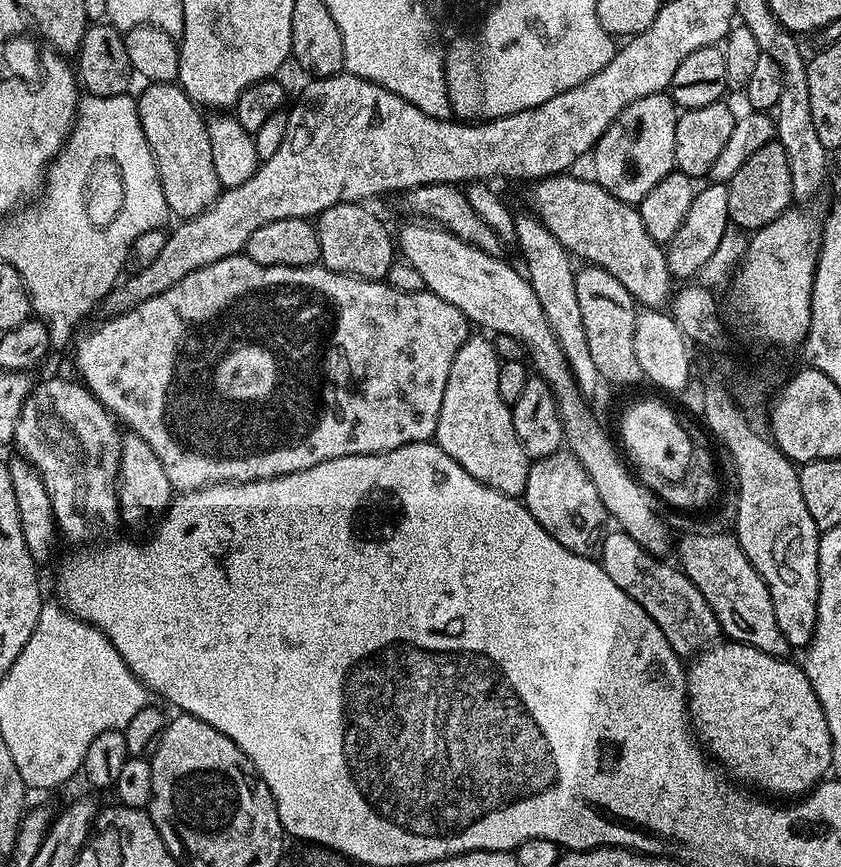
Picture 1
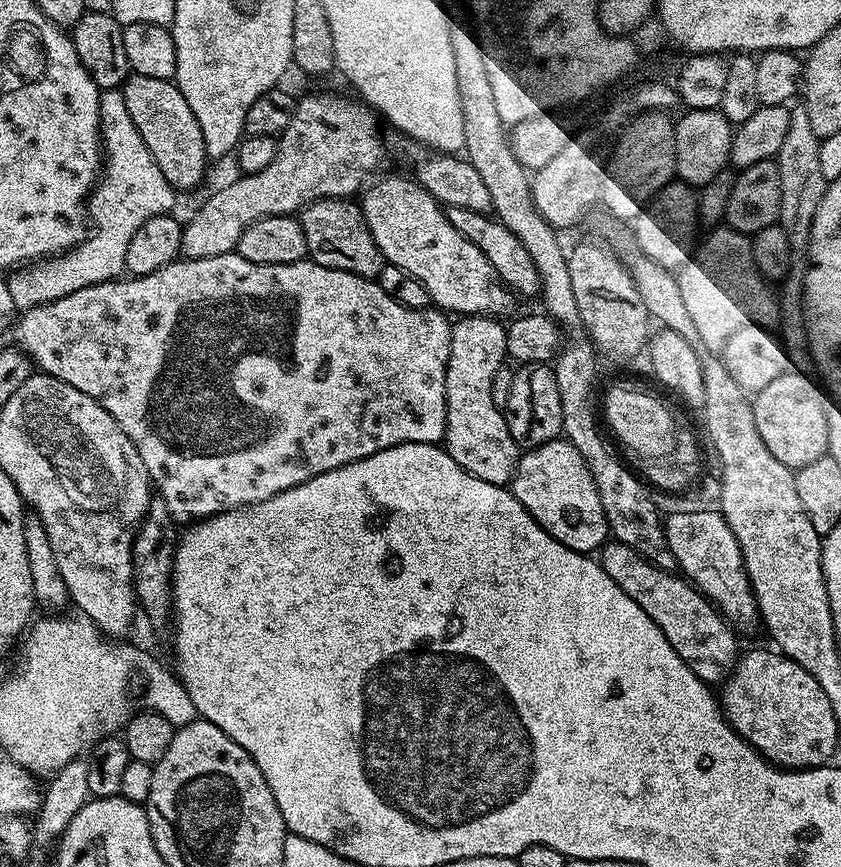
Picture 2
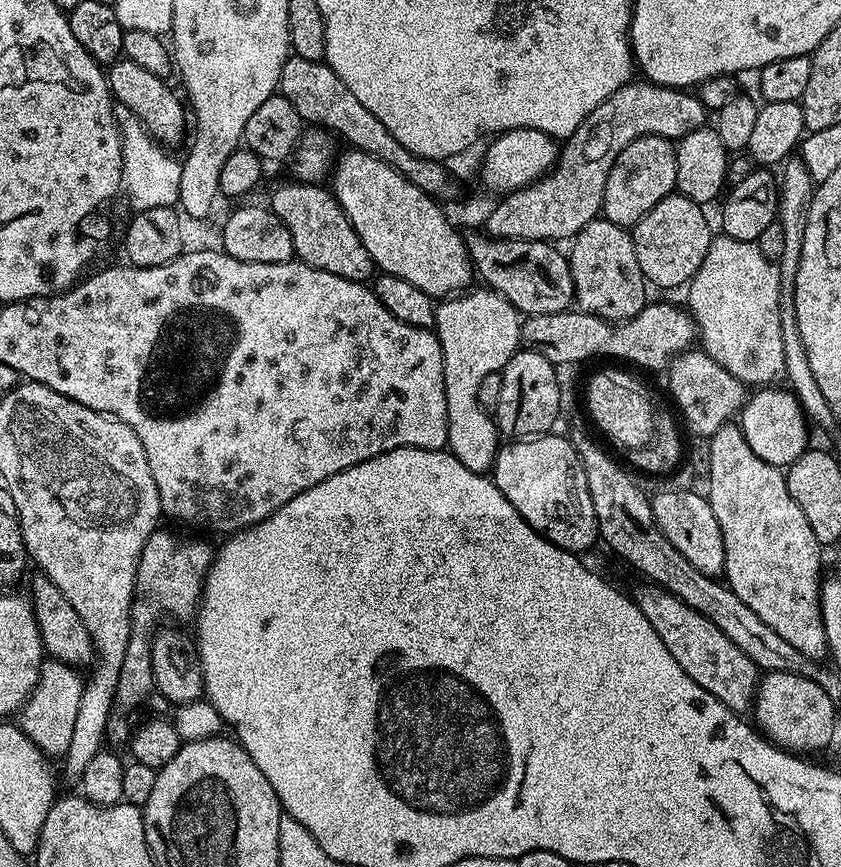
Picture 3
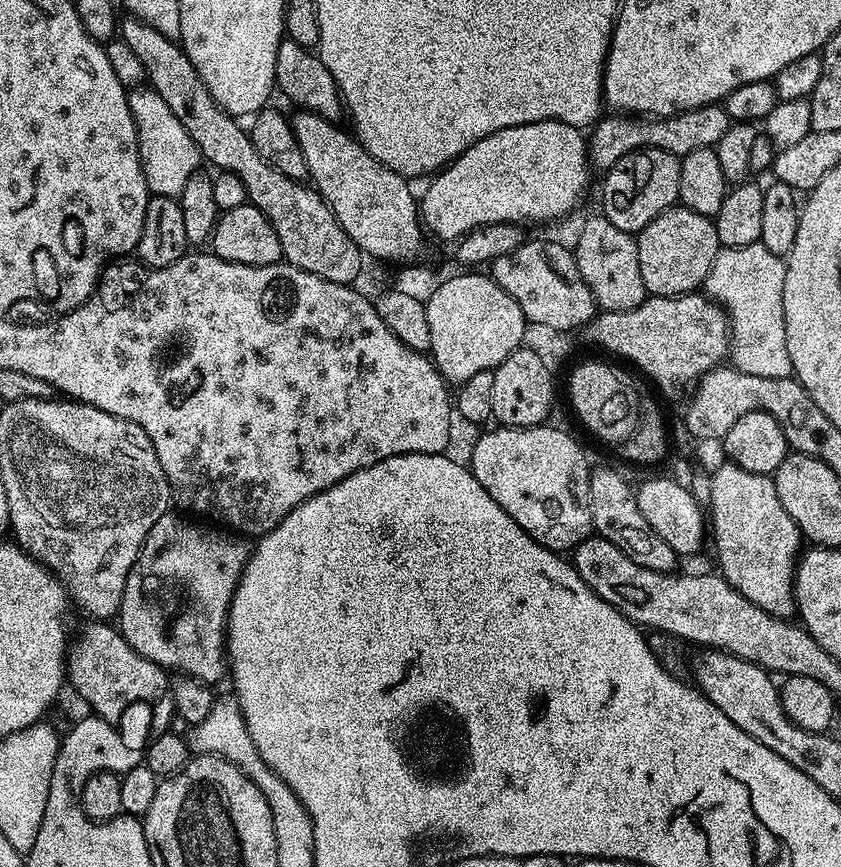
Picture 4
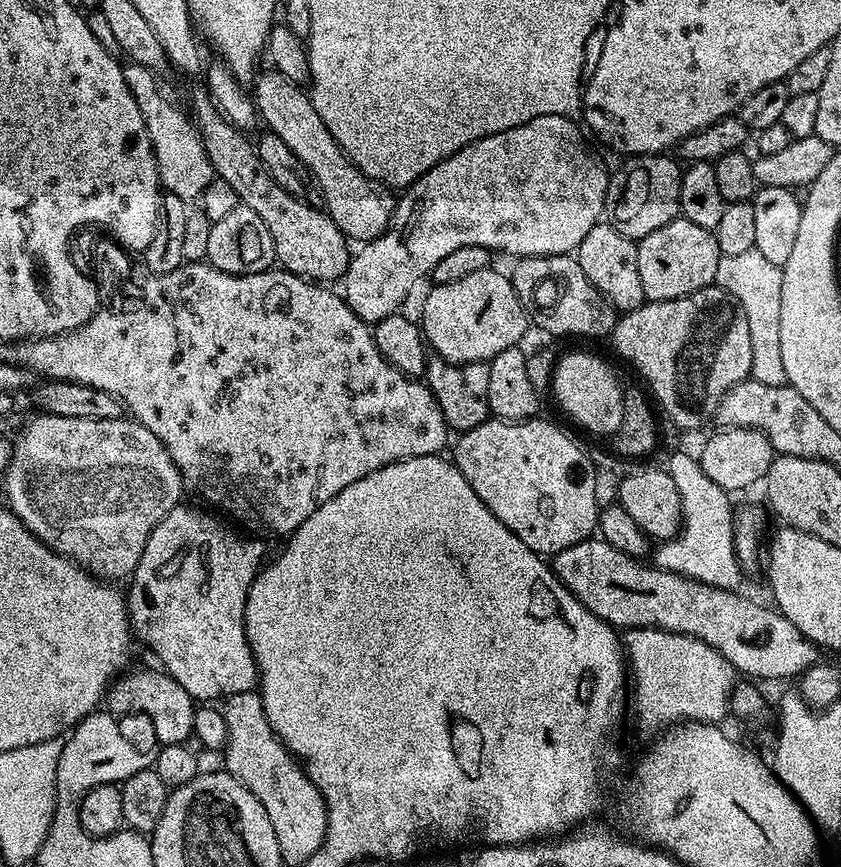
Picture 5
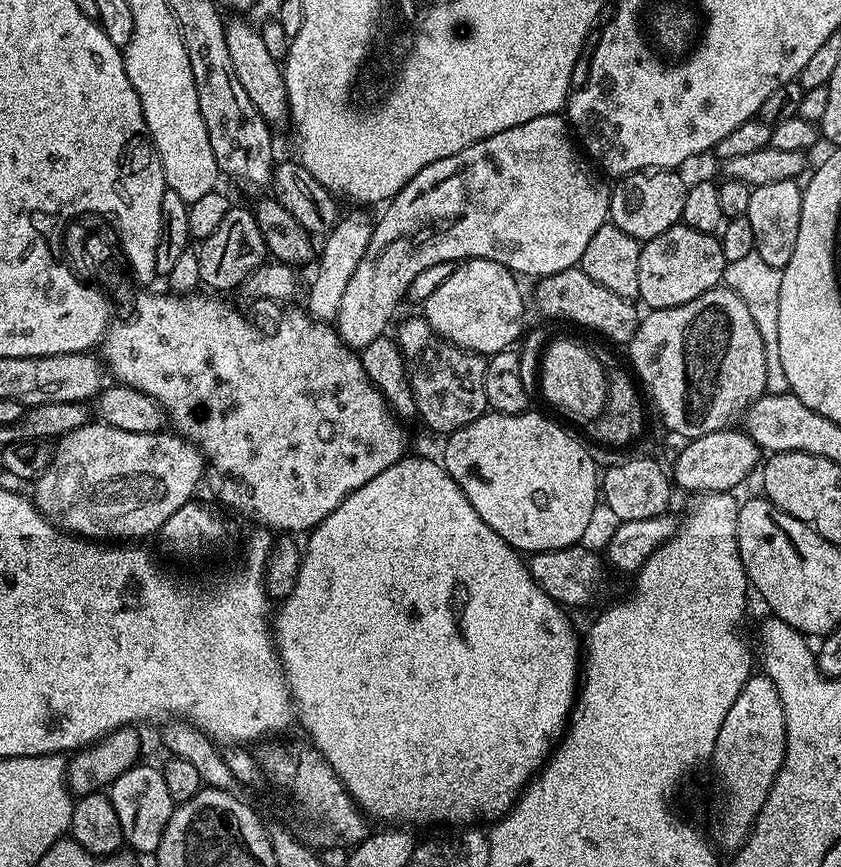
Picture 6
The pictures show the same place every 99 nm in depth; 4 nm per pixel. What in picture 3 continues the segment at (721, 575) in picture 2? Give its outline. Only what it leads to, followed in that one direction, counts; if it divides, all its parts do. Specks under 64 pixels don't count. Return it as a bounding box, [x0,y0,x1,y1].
[651,490,724,578]

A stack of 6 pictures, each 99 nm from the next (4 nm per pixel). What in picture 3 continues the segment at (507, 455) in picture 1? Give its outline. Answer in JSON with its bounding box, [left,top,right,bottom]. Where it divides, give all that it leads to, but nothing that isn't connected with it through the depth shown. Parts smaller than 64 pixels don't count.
[434,286,522,474]

